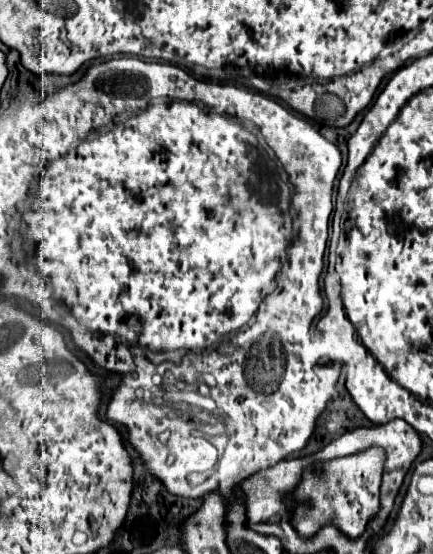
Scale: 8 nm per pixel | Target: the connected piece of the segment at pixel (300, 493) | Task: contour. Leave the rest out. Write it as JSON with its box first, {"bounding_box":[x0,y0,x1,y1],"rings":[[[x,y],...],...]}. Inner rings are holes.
{"bounding_box":[287,446,385,538],"rings":[[[369,446],[357,454],[335,458],[329,462],[317,462],[303,472],[299,486],[287,494],[287,506],[291,510],[291,526],[301,538],[311,538],[317,530],[331,524],[345,532],[349,538],[359,538],[369,520],[379,510],[379,486],[385,468],[385,450]]]}

